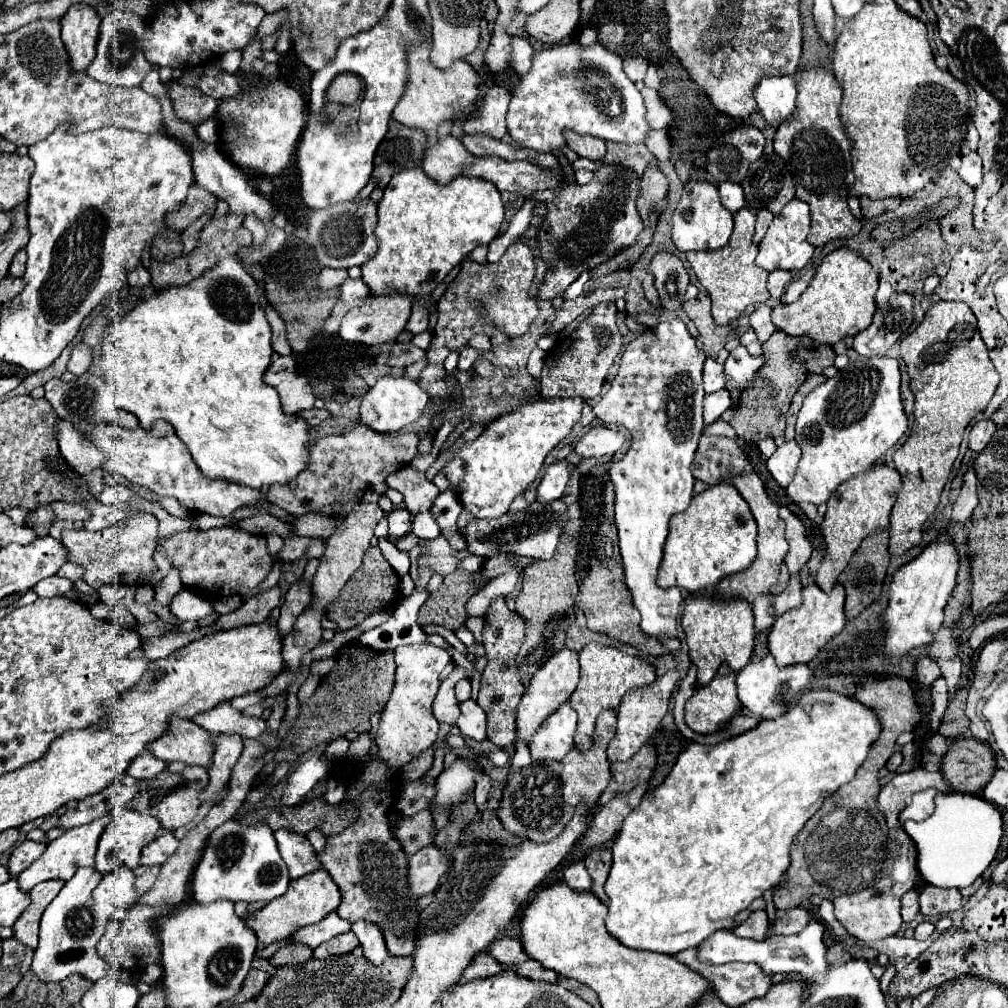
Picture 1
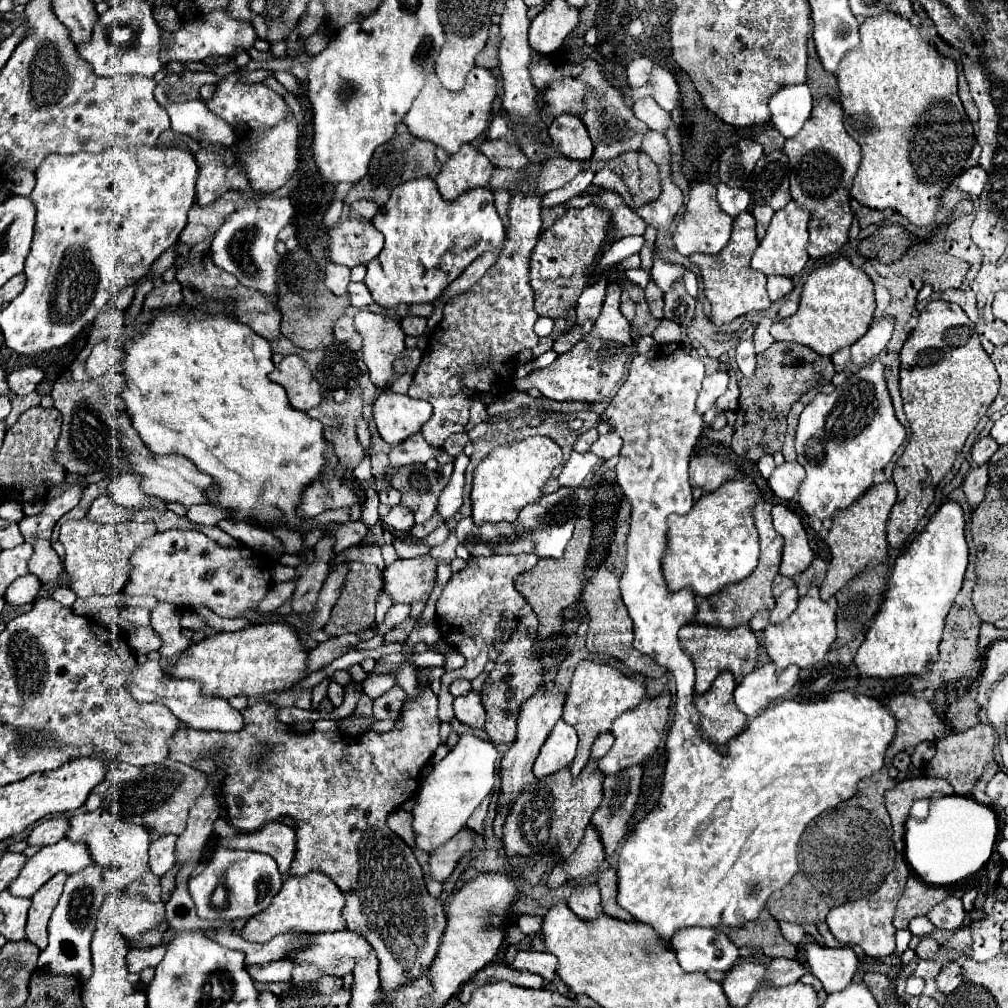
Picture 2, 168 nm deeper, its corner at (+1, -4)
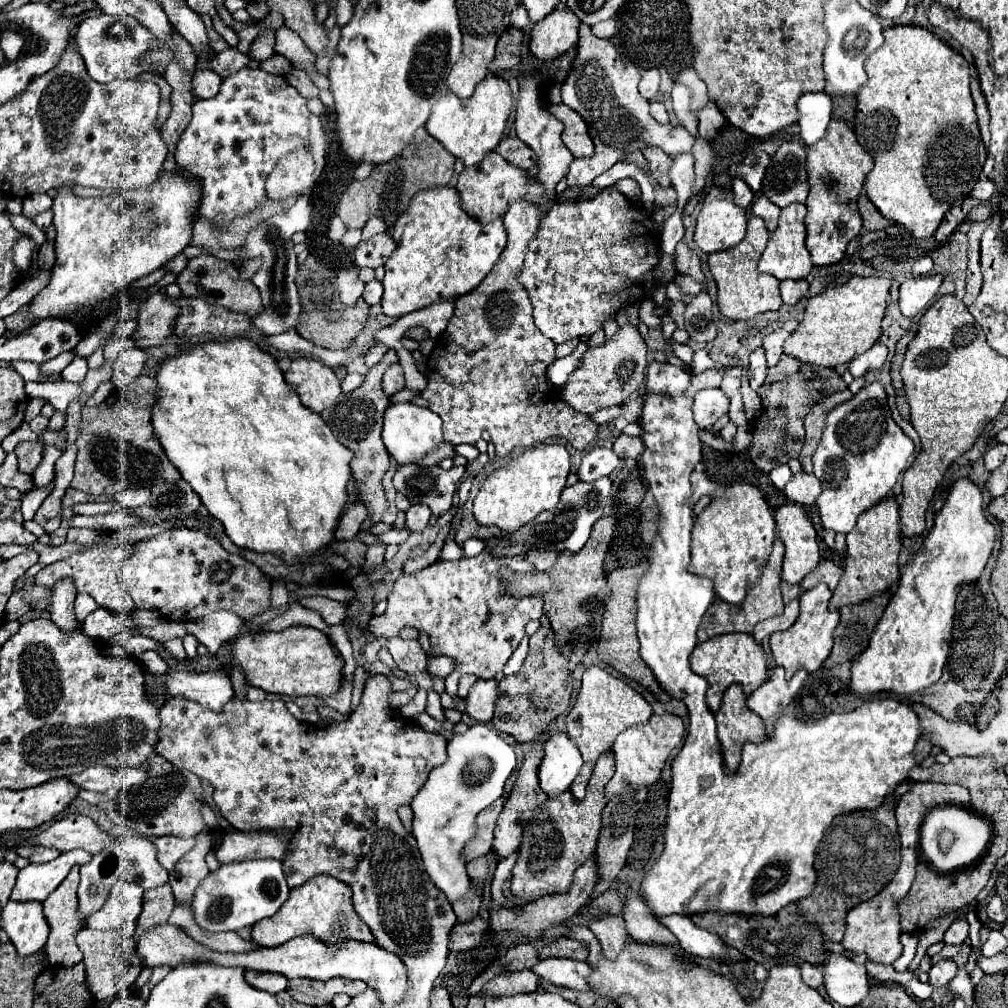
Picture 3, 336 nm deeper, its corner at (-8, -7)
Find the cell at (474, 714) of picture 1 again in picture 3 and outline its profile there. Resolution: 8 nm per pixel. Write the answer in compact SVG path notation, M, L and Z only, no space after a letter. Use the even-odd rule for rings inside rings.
M477 679L477 683L469 689L469 695L465 699L465 711L469 717L489 723L493 719L497 701L497 681L495 679Z

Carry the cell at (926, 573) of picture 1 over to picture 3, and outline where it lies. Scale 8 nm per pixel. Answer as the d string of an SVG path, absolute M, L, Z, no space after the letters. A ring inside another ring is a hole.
M959 479L951 487L947 503L935 515L935 525L923 547L901 569L899 587L875 627L869 647L851 667L851 697L879 691L909 695L941 679L953 637L957 595L963 585L979 579L995 543L995 527L985 519L981 503L981 489L969 479Z

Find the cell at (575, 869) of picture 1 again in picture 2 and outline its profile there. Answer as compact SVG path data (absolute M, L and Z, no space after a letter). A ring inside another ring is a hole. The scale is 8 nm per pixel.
M596 884L576 886L576 892L570 896L568 906L580 920L594 920L604 912L600 906L600 890Z

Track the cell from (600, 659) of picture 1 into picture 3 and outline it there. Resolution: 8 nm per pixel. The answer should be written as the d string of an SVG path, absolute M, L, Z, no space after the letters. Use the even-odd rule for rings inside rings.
M595 665L585 669L581 691L579 691L571 711L565 717L565 723L567 723L565 731L575 741L575 745L579 747L579 751L583 755L581 773L575 777L575 781L571 785L571 793L575 799L585 797L585 789L591 779L597 757L603 751L609 751L613 747L613 741L617 739L617 735L621 731L625 731L631 725L637 725L637 723L647 723L651 713L653 713L651 705L643 699L643 695L637 693L635 689L631 689L623 679L617 679Z

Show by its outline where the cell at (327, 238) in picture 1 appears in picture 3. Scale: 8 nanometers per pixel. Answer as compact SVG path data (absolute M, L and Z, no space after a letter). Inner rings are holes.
M379 233L379 235L371 237L369 241L361 241L353 249L353 261L359 269L363 269L363 267L377 269L387 261L387 257L391 255L393 249L395 249L395 241L387 233Z

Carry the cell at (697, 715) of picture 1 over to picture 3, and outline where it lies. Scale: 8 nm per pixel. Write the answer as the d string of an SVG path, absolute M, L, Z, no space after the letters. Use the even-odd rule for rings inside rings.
M739 683L729 685L723 693L721 707L715 713L715 721L727 773L735 773L741 761L743 743L761 743L765 739L765 725L751 709L747 709L745 693Z

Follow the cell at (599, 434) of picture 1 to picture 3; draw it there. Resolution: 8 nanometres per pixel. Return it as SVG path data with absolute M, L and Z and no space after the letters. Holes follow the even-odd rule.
M619 435L617 441L613 443L613 451L621 457L621 459L637 459L643 453L643 441L641 437L629 437L629 435Z

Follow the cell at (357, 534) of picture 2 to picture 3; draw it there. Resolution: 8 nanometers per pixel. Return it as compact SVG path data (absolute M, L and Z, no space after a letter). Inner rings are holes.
M389 529L389 531L385 531L385 533L381 533L381 535L377 535L385 545L391 545L391 543L403 543L407 537L411 535L411 531L409 529Z

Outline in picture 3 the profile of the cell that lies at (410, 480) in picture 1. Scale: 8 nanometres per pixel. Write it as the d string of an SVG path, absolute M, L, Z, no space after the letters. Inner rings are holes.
M401 465L393 477L393 485L411 503L423 503L435 517L441 517L451 509L451 499L463 473L465 467L453 467L445 471L439 465Z

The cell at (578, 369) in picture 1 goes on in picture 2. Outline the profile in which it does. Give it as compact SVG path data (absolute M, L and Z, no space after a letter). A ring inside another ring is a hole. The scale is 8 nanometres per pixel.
M610 282L608 284L608 294L604 300L604 308L600 318L596 320L594 328L590 334L586 334L572 350L560 354L552 364L532 372L526 378L518 378L514 382L516 390L528 390L528 388L538 388L542 396L558 402L600 402L612 394L616 386L620 386L628 374L628 364L630 364L630 354L634 350L634 340L630 336L630 322L622 316L618 310L620 304L620 284Z

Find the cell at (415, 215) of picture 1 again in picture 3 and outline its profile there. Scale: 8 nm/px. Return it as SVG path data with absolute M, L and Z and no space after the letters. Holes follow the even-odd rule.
M435 187L417 193L407 213L401 213L395 221L391 237L397 249L385 263L385 293L381 301L383 313L389 317L403 317L435 301L455 299L473 291L507 245L503 219L497 217L491 223L473 219L459 207L459 193L453 187Z

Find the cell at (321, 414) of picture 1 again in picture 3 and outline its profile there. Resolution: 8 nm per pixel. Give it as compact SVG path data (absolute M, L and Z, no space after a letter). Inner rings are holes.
M389 349L383 355L383 359L375 367L369 369L369 373L365 375L365 381L359 389L347 393L347 395L339 395L339 401L331 409L325 409L321 413L323 421L331 427L337 441L353 451L351 471L353 471L355 485L359 487L359 497L363 503L367 503L367 511L369 511L367 525L379 523L381 515L385 513L385 507L387 507L383 485L381 485L381 477L389 469L389 455L381 441L381 425L383 425L383 413L387 409L387 395L381 389L381 377L383 377L385 369L397 361L399 361L397 353L393 349Z

